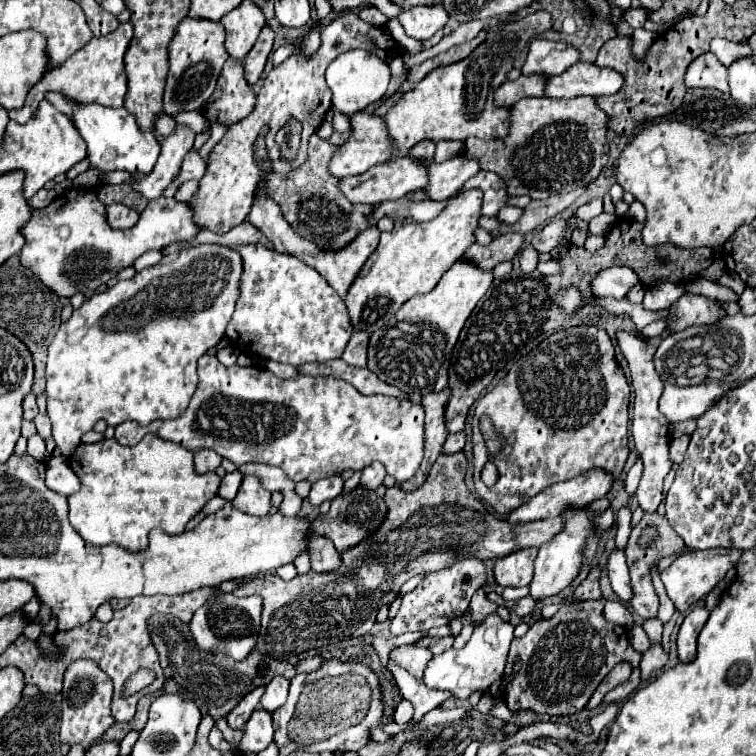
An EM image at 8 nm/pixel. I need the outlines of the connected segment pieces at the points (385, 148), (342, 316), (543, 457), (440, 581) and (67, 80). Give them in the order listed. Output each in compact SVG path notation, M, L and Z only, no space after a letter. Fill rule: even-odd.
M367 111L355 113L355 115L351 117L351 133L349 133L349 137L347 137L335 151L337 151L337 153L335 153L335 155L331 157L331 161L329 161L329 173L331 173L333 177L361 175L361 173L365 173L369 167L379 165L379 163L385 163L385 161L389 159L391 145L389 145L387 133L385 133L383 117L377 117L377 115L367 113Z
M233 245L231 249L243 259L239 299L227 325L227 339L235 347L293 367L341 357L353 333L349 313L343 299L315 269L263 245Z
M595 325L569 327L565 331L553 333L541 341L533 351L529 351L521 361L517 361L509 373L477 401L473 421L471 421L471 445L473 445L473 483L475 493L487 501L499 515L507 515L541 489L577 477L589 469L603 469L613 475L613 481L619 479L629 449L627 449L627 425L629 425L629 383L623 369L615 361L615 347L611 337ZM489 415L495 433L503 439L501 449L489 457L483 433L479 431L479 417ZM487 461L493 461L499 469L499 481L493 487L487 487L481 481L481 471Z
M477 559L457 561L447 569L437 573L427 573L423 581L401 599L401 607L397 617L391 621L391 635L401 635L407 631L427 631L431 627L447 625L453 615L465 613L473 593L485 585L485 565Z
M121 23L113 33L105 37L93 37L89 45L81 47L77 53L73 53L61 67L49 71L27 95L25 107L19 111L9 111L9 119L17 123L29 121L33 111L37 109L39 101L45 97L45 93L55 91L63 93L65 97L73 99L79 105L89 105L89 103L99 103L103 107L123 107L125 101L125 89L127 89L127 77L125 77L125 67L123 67L123 55L133 37L133 27L131 23ZM37 89L37 93L35 93Z

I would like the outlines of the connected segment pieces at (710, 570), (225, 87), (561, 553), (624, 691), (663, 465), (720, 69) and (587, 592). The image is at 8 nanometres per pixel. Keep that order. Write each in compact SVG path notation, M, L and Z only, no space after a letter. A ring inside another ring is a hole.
M705 549L705 551L687 551L681 557L677 557L665 571L661 571L661 581L675 609L683 613L701 597L705 597L725 577L725 573L737 565L741 555L743 553L739 549Z
M227 59L217 79L213 97L203 105L203 117L209 123L221 123L229 127L245 119L253 107L255 93L243 77L241 63Z
M569 509L563 513L563 517L565 517L565 529L559 533L559 537L553 537L553 541L547 541L539 549L539 555L535 559L535 575L533 575L533 581L529 583L529 595L535 601L545 601L547 597L557 595L565 587L571 585L571 581L573 581L573 577L577 577L577 569L581 565L583 543L585 543L587 535L595 531L593 521L583 513L583 509L581 511ZM573 515L575 515L575 519L571 519Z
M633 669L631 677L629 677L625 683L621 683L619 687L615 687L613 691L609 691L609 693L605 695L605 701L603 701L603 703L615 703L615 701L623 701L623 699L627 699L639 685L641 685L639 669Z
M617 329L617 345L629 363L631 385L635 387L631 433L633 433L635 447L645 465L643 477L641 477L641 483L639 483L635 495L639 499L639 507L643 509L643 513L653 513L653 511L657 511L659 503L663 501L663 481L673 467L673 461L669 459L669 421L659 411L659 397L663 393L663 381L661 381L661 375L653 367L653 355L655 355L657 347L637 339L635 335L631 335L629 331L623 331L623 329Z
M705 53L689 65L687 75L685 75L685 85L687 87L711 87L711 89L719 89L719 91L729 91L727 67L713 53Z
M595 566L586 579L576 588L571 597L577 600L597 600L602 598L600 589L600 569Z

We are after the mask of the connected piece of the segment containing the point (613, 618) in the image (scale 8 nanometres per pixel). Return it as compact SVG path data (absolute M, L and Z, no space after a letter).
M607 601L608 608L605 611L605 618L612 623L621 625L630 630L634 626L634 619L627 607L620 601Z

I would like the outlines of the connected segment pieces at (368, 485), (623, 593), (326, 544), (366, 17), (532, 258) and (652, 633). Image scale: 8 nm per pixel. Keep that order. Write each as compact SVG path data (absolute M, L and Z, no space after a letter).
M373 463L373 465L369 465L369 467L361 473L359 485L361 485L363 489L373 491L373 489L377 489L377 487L383 483L383 477L385 477L385 469L381 469L381 463Z
M615 549L609 557L607 563L607 573L611 579L611 587L617 593L617 597L625 603L629 603L633 599L633 589L631 589L631 581L629 581L629 569L625 565L625 553Z
M313 531L307 533L307 537L309 537L307 553L309 553L309 559L311 559L313 571L317 571L317 573L335 571L337 565L341 565L341 559L339 559L335 545L327 537L321 537Z
M364 7L359 9L358 16L363 19L363 21L367 21L367 23L373 23L375 27L385 27L387 25L387 17L381 13L381 11L377 11L375 7Z
M527 245L527 247L523 247L521 249L521 253L519 253L519 263L521 263L521 269L525 271L525 273L529 273L529 271L535 271L535 267L537 267L537 259L539 257L539 253L531 247L531 245Z
M647 619L641 625L649 637L649 643L661 643L661 633L663 633L663 623L659 619Z

